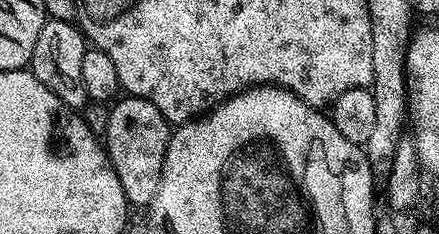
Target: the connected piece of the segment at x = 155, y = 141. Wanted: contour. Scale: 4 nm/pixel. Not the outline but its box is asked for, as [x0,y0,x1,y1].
[102,96,173,207]

